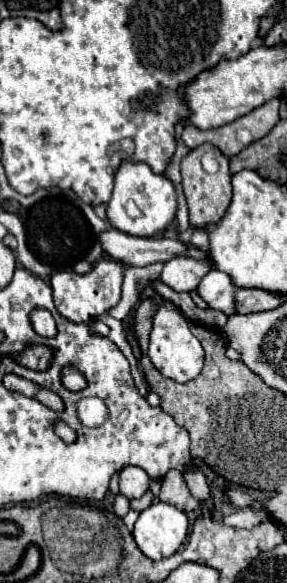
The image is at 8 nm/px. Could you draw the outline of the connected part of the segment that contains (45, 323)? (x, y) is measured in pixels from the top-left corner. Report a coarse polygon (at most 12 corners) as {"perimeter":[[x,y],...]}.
{"perimeter":[[34,309],[32,327],[42,337],[56,335],[56,323],[44,309]]}

